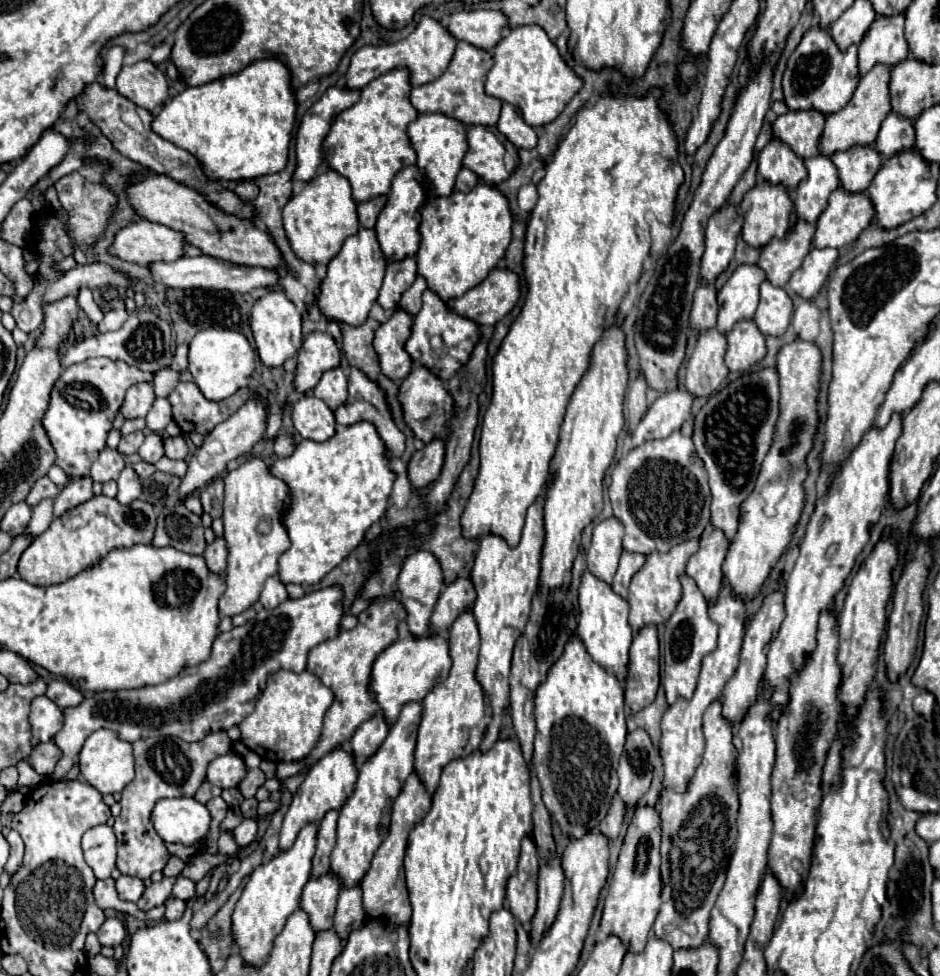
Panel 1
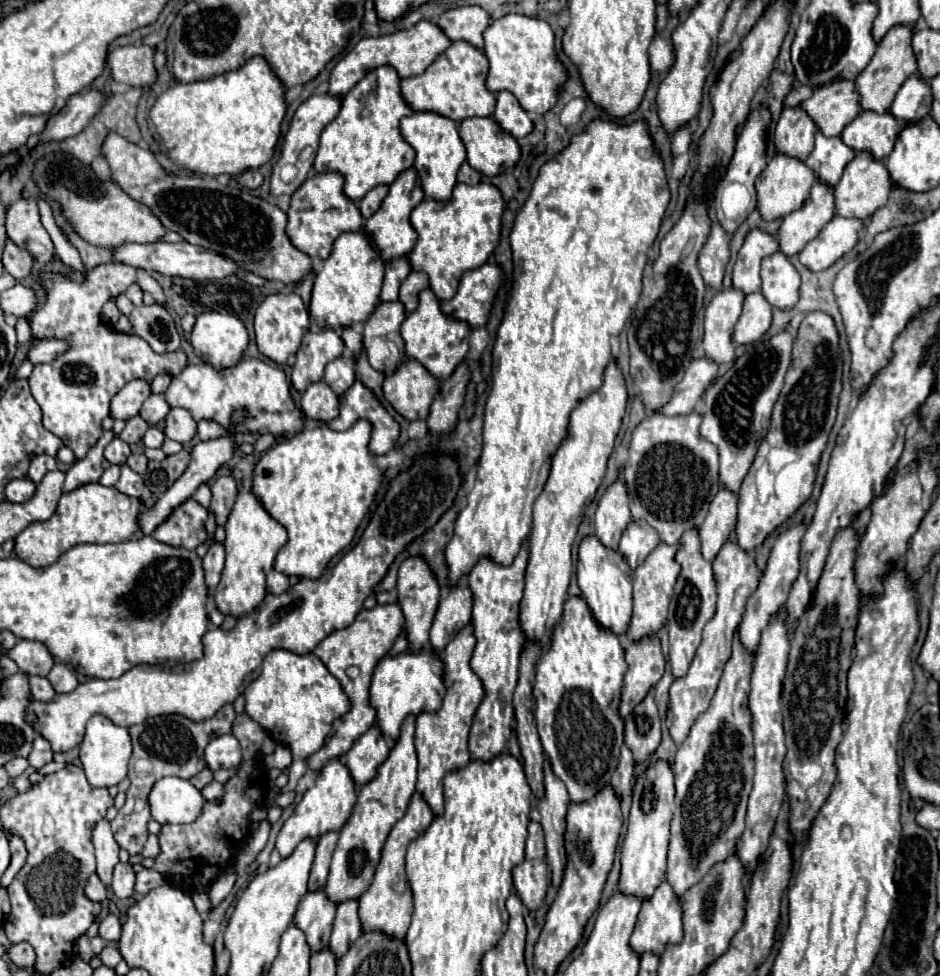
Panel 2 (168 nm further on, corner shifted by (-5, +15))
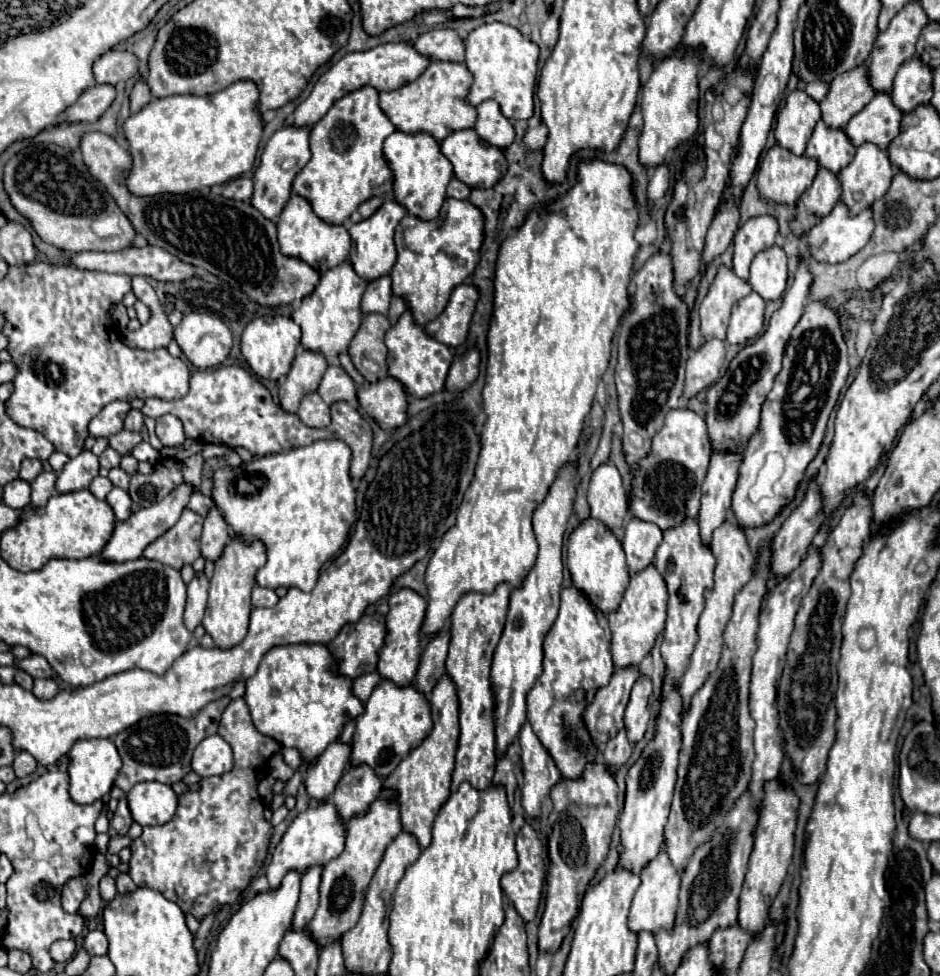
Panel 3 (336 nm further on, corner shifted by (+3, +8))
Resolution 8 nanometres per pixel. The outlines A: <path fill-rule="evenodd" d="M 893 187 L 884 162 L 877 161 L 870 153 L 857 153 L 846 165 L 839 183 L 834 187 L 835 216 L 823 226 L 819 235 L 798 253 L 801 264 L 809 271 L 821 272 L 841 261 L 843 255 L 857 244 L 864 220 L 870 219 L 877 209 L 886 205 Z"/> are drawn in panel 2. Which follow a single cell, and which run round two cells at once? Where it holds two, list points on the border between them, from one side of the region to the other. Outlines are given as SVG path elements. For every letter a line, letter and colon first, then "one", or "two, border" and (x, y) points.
A: two, border (835, 215), (849, 218), (863, 220)

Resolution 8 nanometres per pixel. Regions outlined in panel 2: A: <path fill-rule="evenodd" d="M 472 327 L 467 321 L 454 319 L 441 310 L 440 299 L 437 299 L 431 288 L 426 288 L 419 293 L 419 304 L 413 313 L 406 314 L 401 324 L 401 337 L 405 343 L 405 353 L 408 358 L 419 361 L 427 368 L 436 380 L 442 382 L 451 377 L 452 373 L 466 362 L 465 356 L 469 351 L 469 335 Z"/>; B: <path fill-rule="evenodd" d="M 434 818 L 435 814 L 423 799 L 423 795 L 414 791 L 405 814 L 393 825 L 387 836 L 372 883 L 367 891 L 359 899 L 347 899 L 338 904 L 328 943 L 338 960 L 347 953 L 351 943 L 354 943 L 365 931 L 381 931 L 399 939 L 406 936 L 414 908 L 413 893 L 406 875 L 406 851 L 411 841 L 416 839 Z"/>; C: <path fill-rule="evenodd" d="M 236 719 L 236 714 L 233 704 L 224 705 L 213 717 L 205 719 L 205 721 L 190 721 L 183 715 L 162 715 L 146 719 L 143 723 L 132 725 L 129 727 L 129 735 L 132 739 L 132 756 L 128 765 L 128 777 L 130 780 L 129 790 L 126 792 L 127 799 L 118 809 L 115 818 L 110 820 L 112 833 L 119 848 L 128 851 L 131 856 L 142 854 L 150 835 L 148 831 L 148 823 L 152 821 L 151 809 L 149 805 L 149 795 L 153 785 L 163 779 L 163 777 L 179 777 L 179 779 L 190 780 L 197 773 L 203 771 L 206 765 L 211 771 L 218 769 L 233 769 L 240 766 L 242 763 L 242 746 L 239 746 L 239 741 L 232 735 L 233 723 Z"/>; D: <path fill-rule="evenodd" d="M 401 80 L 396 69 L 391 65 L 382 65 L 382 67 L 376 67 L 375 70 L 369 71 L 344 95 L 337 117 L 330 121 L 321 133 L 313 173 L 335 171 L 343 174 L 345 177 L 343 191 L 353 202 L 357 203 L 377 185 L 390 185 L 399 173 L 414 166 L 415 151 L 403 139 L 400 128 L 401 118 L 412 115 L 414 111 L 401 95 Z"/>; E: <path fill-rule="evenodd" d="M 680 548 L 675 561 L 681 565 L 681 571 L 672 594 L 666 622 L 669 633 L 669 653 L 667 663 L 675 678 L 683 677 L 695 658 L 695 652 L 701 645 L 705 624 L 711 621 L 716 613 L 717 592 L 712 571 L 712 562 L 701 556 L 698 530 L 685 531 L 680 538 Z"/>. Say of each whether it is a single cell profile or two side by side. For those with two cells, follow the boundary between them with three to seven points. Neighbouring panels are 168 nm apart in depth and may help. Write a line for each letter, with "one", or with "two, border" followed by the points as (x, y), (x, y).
A: one
B: two, border (358, 899), (358, 919), (363, 931)
C: two, border (231, 734), (227, 733), (216, 736), (204, 748), (203, 757), (207, 764)
D: one
E: one

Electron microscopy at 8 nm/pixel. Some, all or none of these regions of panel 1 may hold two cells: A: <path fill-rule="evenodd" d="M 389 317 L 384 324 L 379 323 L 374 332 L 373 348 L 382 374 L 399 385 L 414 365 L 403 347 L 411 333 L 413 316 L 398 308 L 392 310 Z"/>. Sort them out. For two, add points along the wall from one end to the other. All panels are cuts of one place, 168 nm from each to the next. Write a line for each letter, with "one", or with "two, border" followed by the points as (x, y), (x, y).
A: one

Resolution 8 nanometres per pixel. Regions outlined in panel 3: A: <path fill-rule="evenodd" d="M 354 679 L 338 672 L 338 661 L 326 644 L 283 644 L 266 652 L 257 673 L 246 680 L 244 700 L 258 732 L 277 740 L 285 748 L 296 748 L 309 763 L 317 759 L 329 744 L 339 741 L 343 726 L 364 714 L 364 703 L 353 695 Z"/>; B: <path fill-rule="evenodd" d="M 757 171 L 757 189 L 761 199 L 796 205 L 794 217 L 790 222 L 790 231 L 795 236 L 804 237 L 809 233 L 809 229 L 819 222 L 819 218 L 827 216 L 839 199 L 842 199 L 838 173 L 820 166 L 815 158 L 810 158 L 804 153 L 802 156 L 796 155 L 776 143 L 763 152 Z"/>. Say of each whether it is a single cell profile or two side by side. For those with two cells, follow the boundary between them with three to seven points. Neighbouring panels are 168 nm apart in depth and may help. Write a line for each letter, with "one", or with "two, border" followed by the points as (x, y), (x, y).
A: one
B: two, border (820, 166), (809, 185), (796, 204)

